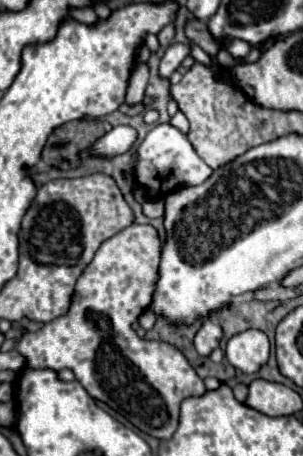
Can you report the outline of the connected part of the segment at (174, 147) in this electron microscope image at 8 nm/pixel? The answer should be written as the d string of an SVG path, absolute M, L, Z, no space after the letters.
M156 125L148 133L148 139L144 139L144 143L140 143L140 147L136 151L136 161L128 171L124 171L124 177L128 177L132 181L132 189L146 189L146 193L150 197L154 197L154 191L150 191L152 179L166 179L168 175L172 175L176 179L176 183L192 187L192 185L200 185L202 181L206 181L210 177L210 173L212 173L212 169L198 157L192 143L180 129L176 129L172 125Z

